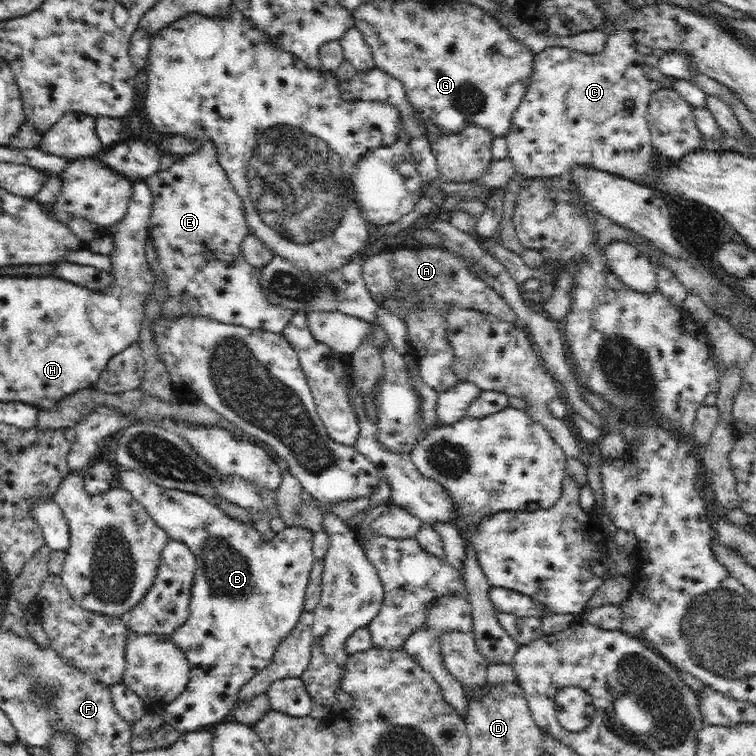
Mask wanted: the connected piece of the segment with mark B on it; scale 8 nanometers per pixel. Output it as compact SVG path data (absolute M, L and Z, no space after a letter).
M122 467L118 470L118 478L116 478L116 480L116 486L121 486L130 491L132 496L146 509L146 512L152 517L152 520L168 533L170 539L184 542L189 548L190 554L196 557L197 568L195 580L191 587L188 621L183 626L180 626L180 629L177 629L172 636L173 642L184 651L184 654L189 660L191 666L189 681L186 690L180 694L180 697L165 706L162 718L183 733L194 732L201 726L216 725L225 722L231 717L232 711L240 702L241 686L244 686L252 677L256 676L256 673L260 672L260 670L272 662L272 656L274 656L274 652L276 652L276 647L284 641L284 638L287 638L292 633L292 630L295 630L296 624L300 621L300 614L305 611L305 593L308 591L307 585L315 562L315 557L312 555L312 531L298 525L294 525L293 527L285 526L277 533L272 533L270 538L264 539L264 536L258 532L258 529L254 527L252 523L248 524L230 518L220 507L214 504L214 502L198 494L158 486L143 474L138 474L134 470L126 470Z

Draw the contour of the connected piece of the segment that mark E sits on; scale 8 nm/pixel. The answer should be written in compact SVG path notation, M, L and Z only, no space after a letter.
M206 139L199 144L197 152L189 153L186 157L176 157L176 162L167 170L158 171L143 181L153 196L152 216L148 224L149 238L158 254L158 268L162 272L169 296L184 300L190 315L281 334L295 311L278 306L266 298L260 285L260 269L249 265L244 259L240 244L249 233L249 227L242 201L220 165L214 144Z

